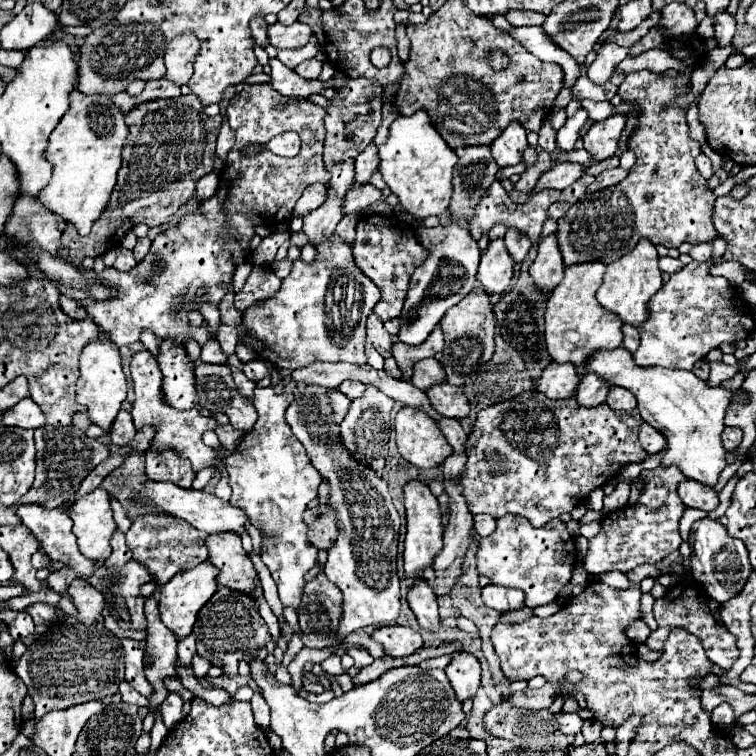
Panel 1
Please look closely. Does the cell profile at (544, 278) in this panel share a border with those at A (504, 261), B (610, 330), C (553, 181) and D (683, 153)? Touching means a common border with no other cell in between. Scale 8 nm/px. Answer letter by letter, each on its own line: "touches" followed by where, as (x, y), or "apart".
A: apart
B: touches (559, 282)
C: apart
D: touches (559, 250)

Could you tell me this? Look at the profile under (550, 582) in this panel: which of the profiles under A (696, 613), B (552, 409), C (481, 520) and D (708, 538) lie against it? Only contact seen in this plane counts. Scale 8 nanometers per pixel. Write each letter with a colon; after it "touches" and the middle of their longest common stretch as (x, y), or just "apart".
A: apart
B: touches (527, 519)
C: touches (491, 532)
D: apart

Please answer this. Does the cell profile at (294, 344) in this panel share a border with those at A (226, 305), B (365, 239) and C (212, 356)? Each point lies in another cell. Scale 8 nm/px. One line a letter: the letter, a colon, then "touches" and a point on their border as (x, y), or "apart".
A: touches (234, 325)
B: touches (367, 277)
C: touches (220, 347)

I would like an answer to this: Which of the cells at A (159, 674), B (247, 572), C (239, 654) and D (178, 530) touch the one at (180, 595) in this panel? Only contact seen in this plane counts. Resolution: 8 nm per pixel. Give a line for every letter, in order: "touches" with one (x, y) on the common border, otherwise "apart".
A: touches (161, 618)
B: touches (217, 570)
C: touches (201, 608)
D: touches (182, 571)

